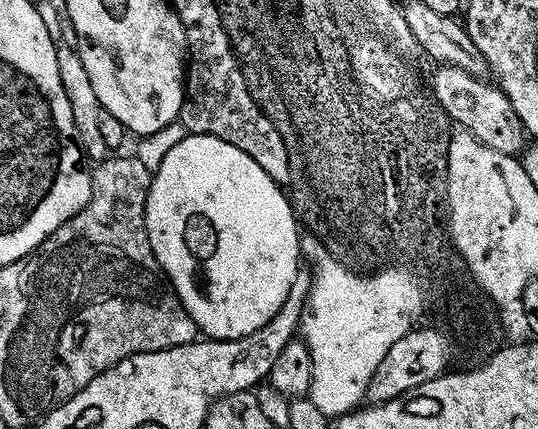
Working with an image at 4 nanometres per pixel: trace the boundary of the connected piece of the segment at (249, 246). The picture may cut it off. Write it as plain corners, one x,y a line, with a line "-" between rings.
213,136
185,137
182,143
177,143
165,155
161,168
156,168
155,178
149,189
149,200
147,201
147,233
151,241
151,249
155,253
158,265
160,265
164,278
171,284
172,290
176,291
177,298
185,306
185,311
195,321
198,332
206,340
219,343
239,343
252,340
264,332
265,327
285,308
289,295
298,286
297,274
301,271
301,255
303,259
303,247
301,251
301,231
298,213
290,196
278,186
277,180
272,179
263,168
260,167
251,156
243,153
235,145
227,141
219,140

